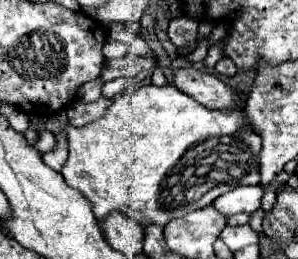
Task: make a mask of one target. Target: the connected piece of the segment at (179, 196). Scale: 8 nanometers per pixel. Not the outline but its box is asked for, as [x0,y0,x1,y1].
[38,86,262,228]

